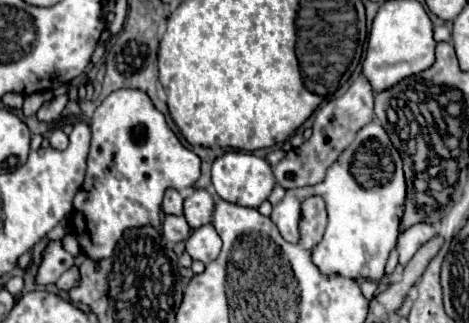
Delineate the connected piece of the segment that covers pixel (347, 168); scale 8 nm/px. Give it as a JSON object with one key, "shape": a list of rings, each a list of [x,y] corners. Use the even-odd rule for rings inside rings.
{"shape":[[[378,122],[366,124],[356,134],[356,140],[342,152],[338,162],[330,166],[324,182],[288,190],[284,200],[274,206],[270,218],[278,226],[282,238],[290,244],[296,244],[300,238],[300,204],[308,196],[322,196],[328,212],[326,234],[312,252],[312,260],[320,272],[326,276],[340,274],[354,280],[378,282],[384,276],[388,254],[396,246],[406,198],[402,160],[386,130]]]}

